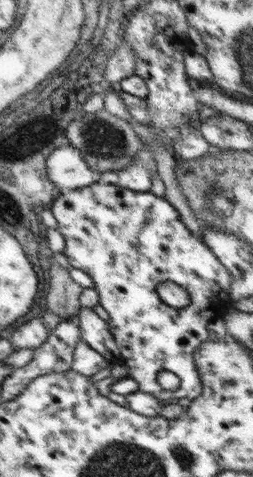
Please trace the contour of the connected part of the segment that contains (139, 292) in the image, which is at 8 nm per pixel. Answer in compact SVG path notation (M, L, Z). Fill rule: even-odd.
M93 183L80 189L64 190L57 198L53 199L48 208L58 222L58 230L65 240L66 247L63 254L67 257L70 267L75 267L86 272L93 279L93 283L95 283L94 290L99 294L99 304L108 312L108 325L111 334L113 334L116 343L120 346L118 354L122 358L123 364L129 369L127 378L133 378L139 384L139 391L152 394L160 401L167 400L168 398L189 398L192 401L194 398L197 398L202 393L202 382L196 370L193 353L202 342L209 338L207 324L223 317L225 312L230 310L230 304L234 303L230 297L232 278L229 270L223 266L223 263L209 250L209 247L201 239L193 235L193 232L181 221L179 212L164 197L157 196L151 191L141 192L123 189L119 185ZM165 280L171 280L171 282L187 290L187 293L190 295L190 303L185 308L173 308L160 299L156 290L157 285L165 282ZM161 370L169 370L169 372L176 374L180 378L180 387L175 391L163 389L157 381L157 374Z

